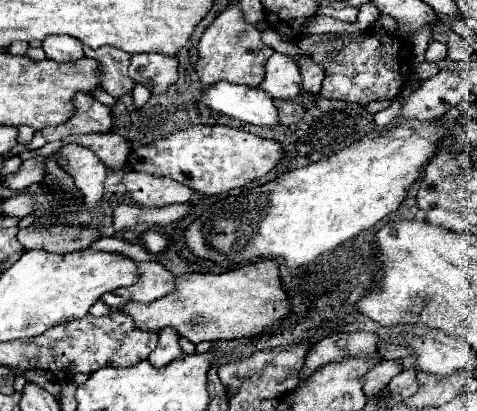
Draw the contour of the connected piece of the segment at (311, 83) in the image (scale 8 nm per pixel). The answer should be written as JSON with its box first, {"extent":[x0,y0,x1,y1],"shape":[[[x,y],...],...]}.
{"extent":[294,56,325,94],"shape":[[[294,56],[295,61],[298,61],[299,68],[301,68],[301,90],[303,92],[311,92],[317,94],[321,90],[321,80],[325,78],[325,72],[321,72],[321,68],[317,68],[317,64],[313,64],[313,60],[309,60],[307,56]]]}

